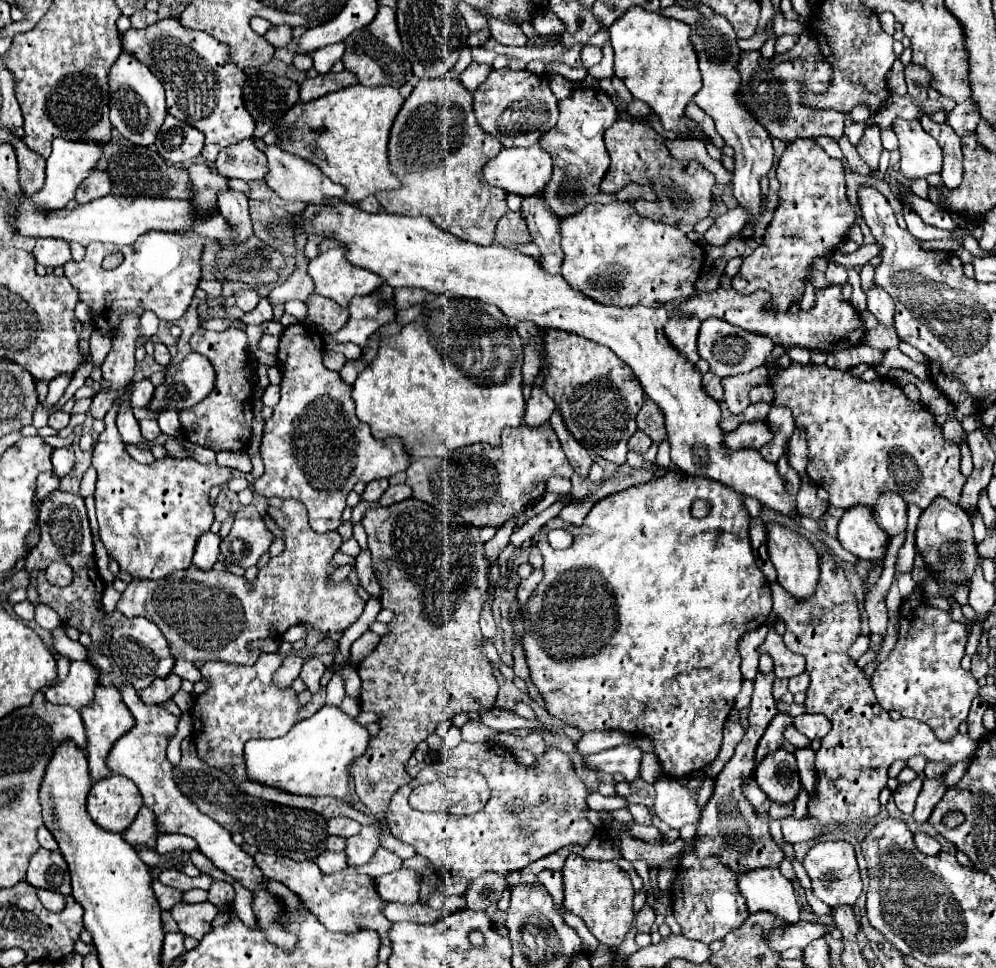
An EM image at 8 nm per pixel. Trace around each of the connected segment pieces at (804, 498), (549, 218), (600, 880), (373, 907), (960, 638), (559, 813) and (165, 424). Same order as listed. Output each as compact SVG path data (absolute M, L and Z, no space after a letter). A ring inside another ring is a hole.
M805 474L801 476L801 490L797 494L797 506L803 516L815 518L815 520L827 510L827 502L817 498L817 486L811 484L811 478Z
M541 194L525 196L521 212L527 218L531 240L541 248L541 266L547 268L547 272L551 274L559 274L563 262L559 218L551 214L551 208L547 208Z
M571 854L563 866L563 890L565 908L581 916L591 930L591 934L609 948L619 948L631 930L633 922L633 884L631 878L621 872L617 862L587 860L583 856Z
M257 854L255 864L261 868L263 876L269 880L277 880L285 884L289 890L293 890L323 924L331 932L353 932L357 928L371 928L381 936L381 944L389 944L387 930L391 922L383 914L385 900L379 896L375 888L375 880L367 874L361 874L357 866L347 866L341 872L323 874L319 866L311 860L294 861L287 860L283 856L269 856L269 854Z
M919 588L903 600L899 624L899 640L893 652L871 676L875 696L887 712L897 710L905 718L921 720L933 728L939 740L951 740L959 724L967 718L973 698L979 694L979 682L971 670L961 668L969 638L967 630L955 622L949 612L927 606Z
M461 742L445 750L441 760L423 766L411 784L395 792L387 810L387 820L391 824L391 834L415 846L417 854L429 858L439 872L475 880L485 872L507 874L521 870L559 848L575 846L579 840L585 840L585 844L579 844L585 848L591 836L591 822L585 816L589 810L587 796L587 784L575 774L573 762L559 748L551 748L551 760L537 760L525 766L519 764L509 750L491 742ZM449 768L471 768L487 778L491 798L483 812L454 816L444 812L417 812L407 804L413 788L437 780L437 776Z
M165 410L159 414L157 418L159 422L159 428L163 434L169 434L169 436L181 436L181 422L179 422L179 414L177 410Z

